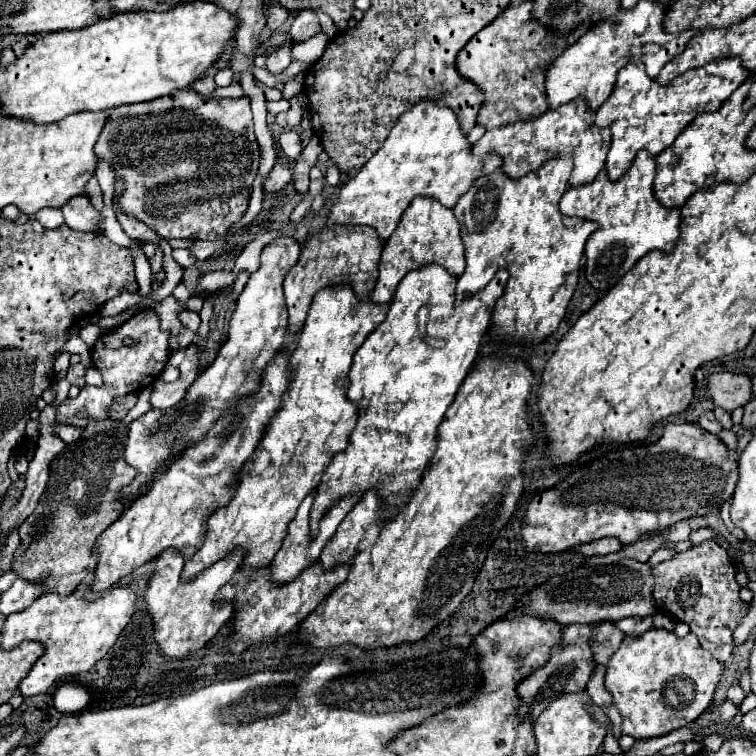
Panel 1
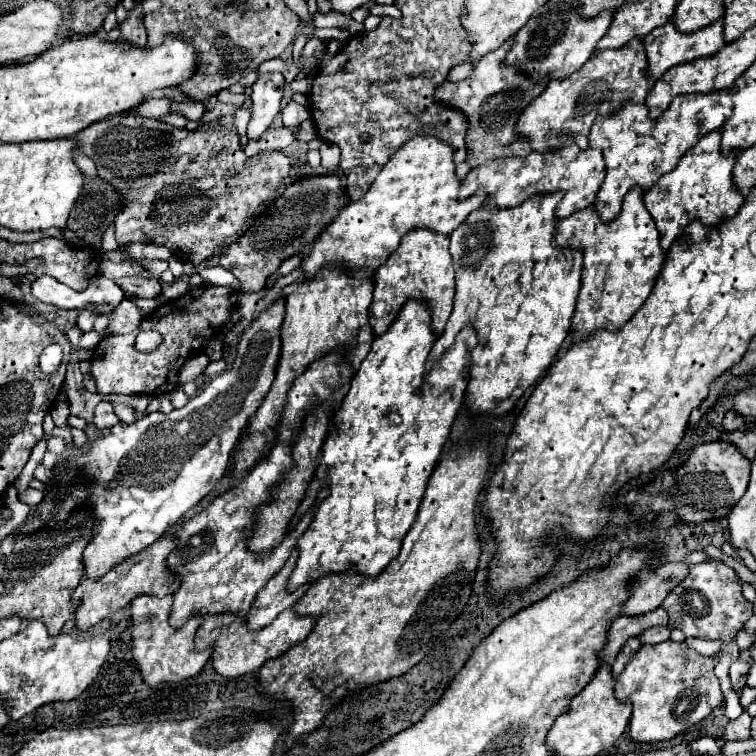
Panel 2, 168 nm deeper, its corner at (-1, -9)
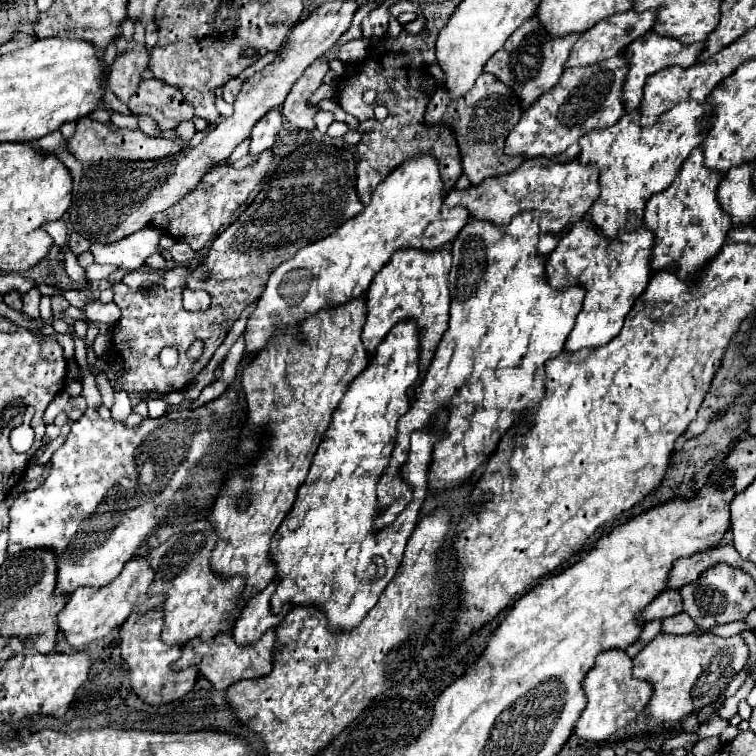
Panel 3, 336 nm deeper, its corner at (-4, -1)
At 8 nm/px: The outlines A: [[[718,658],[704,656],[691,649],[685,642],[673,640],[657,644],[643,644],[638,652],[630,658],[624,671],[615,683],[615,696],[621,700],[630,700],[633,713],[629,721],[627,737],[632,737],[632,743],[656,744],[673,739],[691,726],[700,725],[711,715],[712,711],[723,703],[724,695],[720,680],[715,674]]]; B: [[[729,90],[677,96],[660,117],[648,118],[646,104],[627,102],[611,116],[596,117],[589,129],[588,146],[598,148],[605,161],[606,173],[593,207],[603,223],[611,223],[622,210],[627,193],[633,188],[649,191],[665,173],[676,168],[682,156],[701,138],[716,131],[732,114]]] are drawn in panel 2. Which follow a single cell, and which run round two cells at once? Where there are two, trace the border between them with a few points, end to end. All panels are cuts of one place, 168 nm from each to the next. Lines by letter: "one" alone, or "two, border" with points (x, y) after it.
A: one
B: one

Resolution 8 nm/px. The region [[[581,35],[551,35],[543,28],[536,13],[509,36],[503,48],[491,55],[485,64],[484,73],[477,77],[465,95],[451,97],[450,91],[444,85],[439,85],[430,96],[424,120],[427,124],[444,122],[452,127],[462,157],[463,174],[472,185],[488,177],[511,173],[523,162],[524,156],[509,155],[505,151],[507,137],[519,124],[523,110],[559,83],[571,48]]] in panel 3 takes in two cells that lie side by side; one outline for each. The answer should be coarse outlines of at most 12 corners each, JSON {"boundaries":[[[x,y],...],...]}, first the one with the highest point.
{"boundaries":[[[534,14],[484,72],[527,109],[561,80],[582,33],[554,36]],[[491,73],[462,97],[439,85],[424,120],[452,127],[472,185],[524,156],[506,140],[522,101]]]}

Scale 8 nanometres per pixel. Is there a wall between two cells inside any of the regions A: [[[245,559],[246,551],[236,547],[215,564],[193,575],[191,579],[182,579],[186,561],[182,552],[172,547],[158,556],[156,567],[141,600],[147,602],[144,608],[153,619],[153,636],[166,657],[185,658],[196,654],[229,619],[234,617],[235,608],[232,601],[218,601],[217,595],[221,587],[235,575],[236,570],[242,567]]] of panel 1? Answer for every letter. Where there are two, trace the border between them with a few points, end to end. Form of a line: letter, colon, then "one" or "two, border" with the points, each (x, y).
A: one

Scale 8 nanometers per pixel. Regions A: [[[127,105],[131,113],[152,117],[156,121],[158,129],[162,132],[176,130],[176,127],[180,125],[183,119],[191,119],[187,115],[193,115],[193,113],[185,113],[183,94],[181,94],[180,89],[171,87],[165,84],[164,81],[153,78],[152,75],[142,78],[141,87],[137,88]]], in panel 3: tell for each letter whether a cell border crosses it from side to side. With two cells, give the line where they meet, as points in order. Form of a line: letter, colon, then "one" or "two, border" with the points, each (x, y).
A: one

